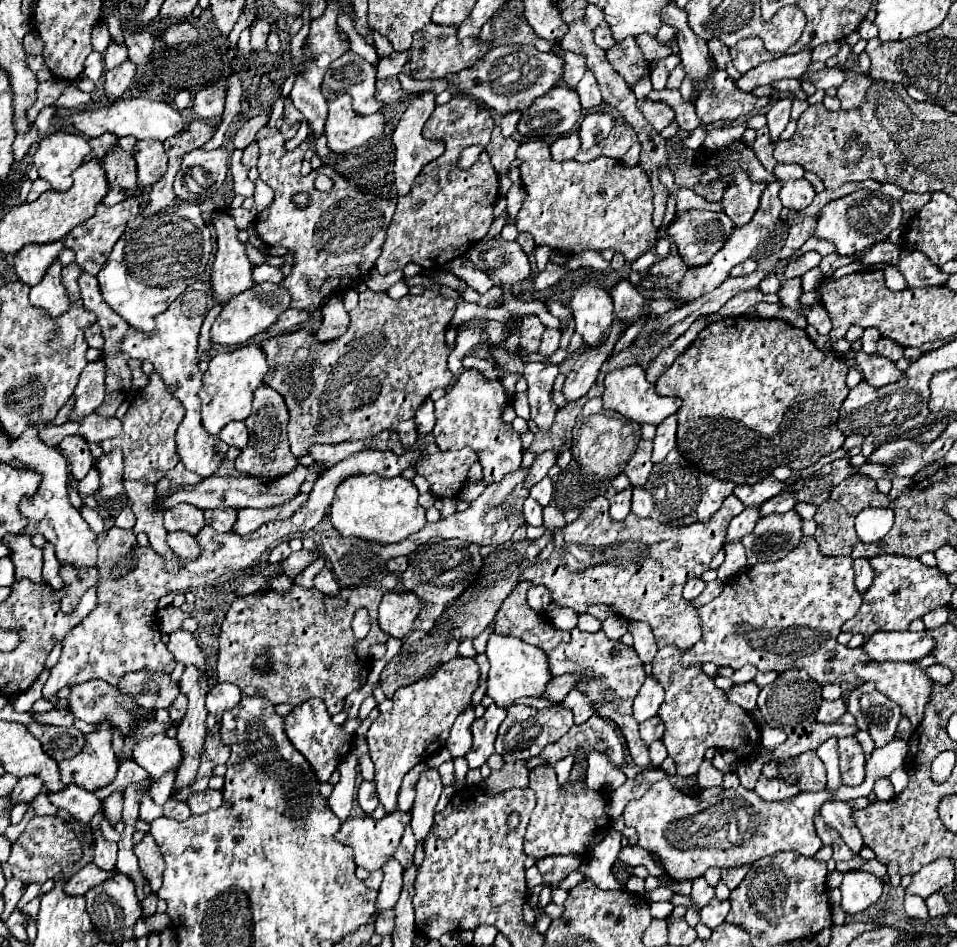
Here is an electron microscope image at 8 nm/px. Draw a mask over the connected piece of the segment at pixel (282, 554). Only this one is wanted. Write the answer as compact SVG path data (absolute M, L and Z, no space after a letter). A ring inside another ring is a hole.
M285 539L285 541L283 541L283 543L279 543L273 551L269 551L267 561L269 561L269 563L277 563L277 561L285 559L289 553L291 553L291 549L289 549L289 543L287 543L287 539Z

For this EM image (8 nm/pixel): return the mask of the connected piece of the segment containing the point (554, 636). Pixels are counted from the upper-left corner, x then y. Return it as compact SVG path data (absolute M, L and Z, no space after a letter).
M531 581L517 583L517 587L503 601L503 605L499 607L499 611L493 619L495 633L507 635L507 637L517 635L525 643L531 643L531 645L543 649L547 655L549 671L553 677L565 675L565 673L577 677L577 683L573 689L581 691L591 701L595 715L599 715L603 719L611 719L613 723L617 723L617 727L621 729L621 733L627 739L627 747L629 747L633 761L637 765L649 769L651 767L649 747L639 737L639 723L633 719L633 713L631 713L633 699L637 697L637 691L643 685L643 677L645 677L641 659L637 657L637 653L631 647L623 645L621 641L609 639L603 631L583 633L577 627L571 631L561 631L561 629L553 627L553 623L547 621L543 617L543 613L529 607L525 595L531 587L533 587Z

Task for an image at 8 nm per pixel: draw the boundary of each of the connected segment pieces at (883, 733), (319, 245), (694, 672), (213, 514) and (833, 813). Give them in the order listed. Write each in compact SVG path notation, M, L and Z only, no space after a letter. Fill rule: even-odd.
M867 693L861 697L861 713L869 725L869 735L875 741L875 747L891 743L897 735L897 723L901 709L883 693Z
M261 127L255 135L255 143L259 145L259 177L275 191L273 203L255 219L255 231L263 243L285 247L295 255L293 269L281 281L281 287L291 295L291 309L303 309L309 313L303 327L311 329L321 323L321 311L331 297L337 297L343 289L355 287L369 277L377 257L381 255L381 245L385 243L385 231L391 223L397 199L381 199L377 195L363 193L351 187L351 183L329 165L323 165L303 177L299 169L303 153L311 145L301 143L295 151L287 151L285 137L277 127ZM319 173L333 179L333 189L329 193L315 189L313 179ZM299 193L309 195L309 205L299 207L293 201Z
M673 645L663 647L657 651L651 663L653 677L665 689L665 701L659 709L659 717L665 723L663 743L669 751L669 757L677 765L677 775L689 777L697 773L709 747L733 749L741 759L751 757L761 743L761 731L755 725L751 713L735 703L729 703L723 689L717 689L713 679L705 675L701 667L693 665L691 669L683 669L683 665L679 665L679 653L681 651Z
M207 509L205 523L219 533L227 533L235 523L235 515L237 515L237 509Z
M829 801L821 809L821 817L827 825L839 831L841 839L851 847L853 853L859 853L863 847L863 837L855 823L851 821L851 807L843 801Z

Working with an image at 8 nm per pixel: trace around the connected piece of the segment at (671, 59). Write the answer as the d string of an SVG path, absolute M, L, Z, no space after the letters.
M671 53L659 61L655 61L651 65L651 81L653 81L653 89L665 89L665 81L669 77L669 73L679 65L679 55Z

